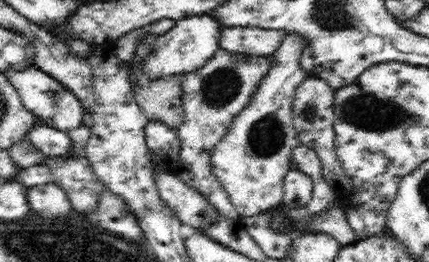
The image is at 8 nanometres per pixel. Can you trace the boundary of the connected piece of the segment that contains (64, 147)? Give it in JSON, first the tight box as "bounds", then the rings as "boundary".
{"bounds":[25,125,72,156],"boundary":[[[37,125],[25,139],[31,141],[44,155],[63,156],[72,151],[72,142],[68,133],[52,126]]]}

